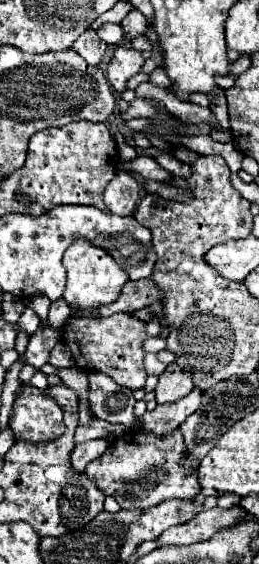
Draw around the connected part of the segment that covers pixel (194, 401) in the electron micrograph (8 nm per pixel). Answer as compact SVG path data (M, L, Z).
M195 387L187 397L167 403L167 405L157 405L153 411L147 411L141 419L139 425L143 431L165 437L171 431L175 431L191 413L197 411L201 401L201 391Z

